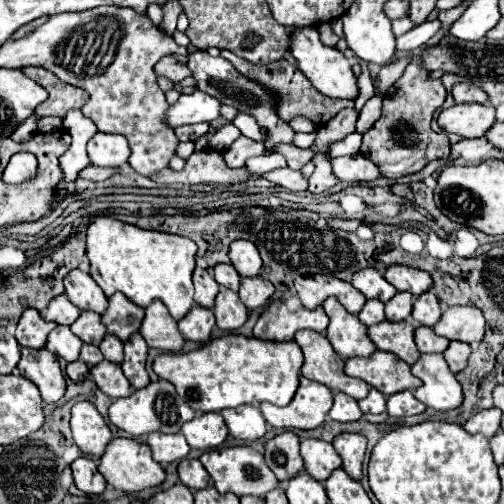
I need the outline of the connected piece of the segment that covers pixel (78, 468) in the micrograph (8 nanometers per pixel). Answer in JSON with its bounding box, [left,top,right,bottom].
[70,456,106,494]

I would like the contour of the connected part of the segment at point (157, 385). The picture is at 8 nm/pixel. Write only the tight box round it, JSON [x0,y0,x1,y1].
[108,380,196,436]

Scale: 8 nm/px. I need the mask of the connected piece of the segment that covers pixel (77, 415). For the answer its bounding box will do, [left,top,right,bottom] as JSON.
[70,402,112,458]

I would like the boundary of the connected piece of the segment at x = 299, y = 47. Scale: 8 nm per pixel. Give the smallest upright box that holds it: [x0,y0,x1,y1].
[290,26,358,98]

